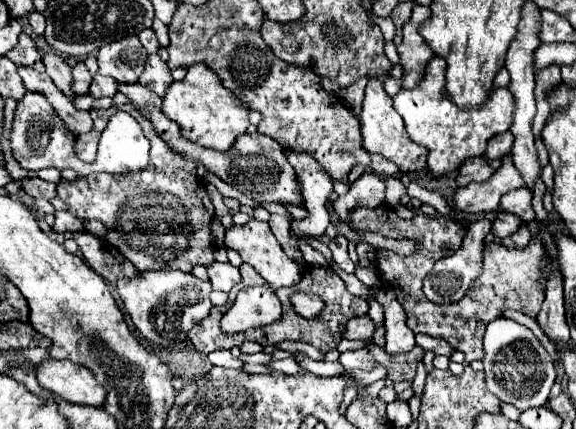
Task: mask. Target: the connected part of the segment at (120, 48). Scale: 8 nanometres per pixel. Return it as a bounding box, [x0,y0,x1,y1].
[98,35,146,83]

